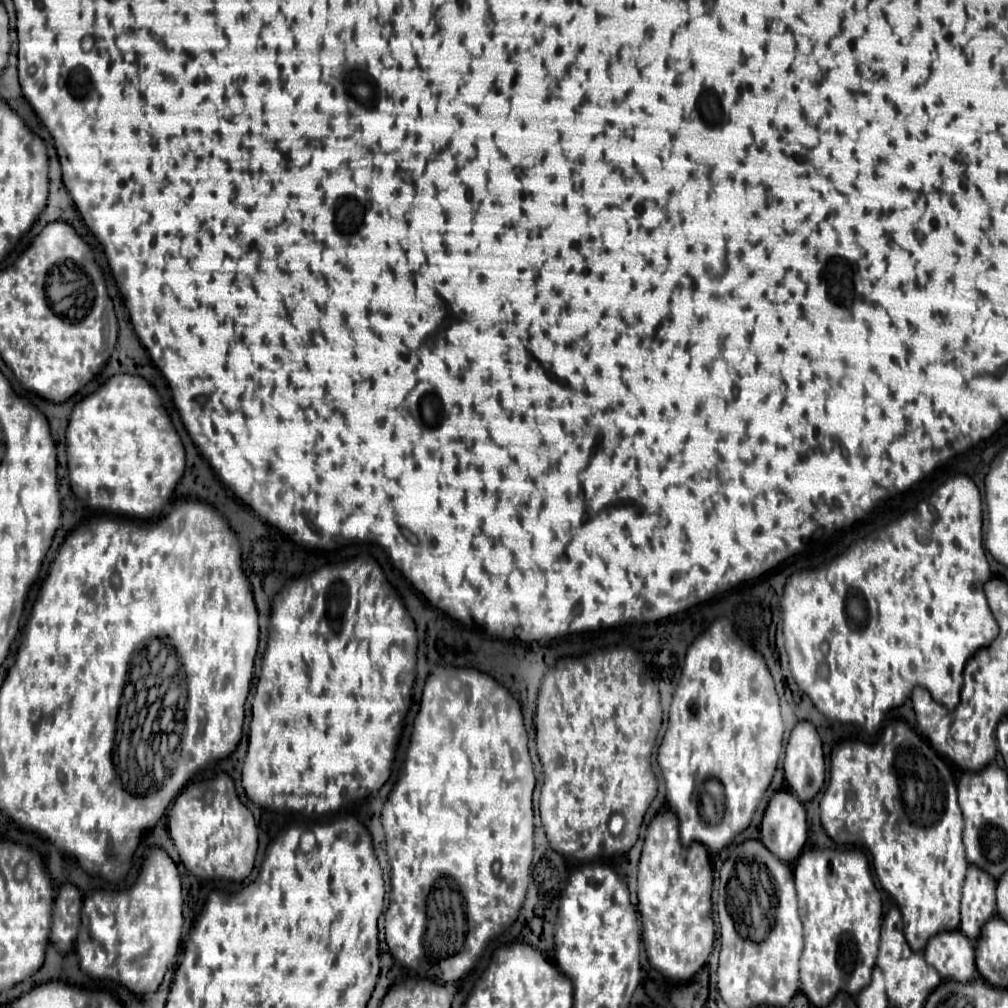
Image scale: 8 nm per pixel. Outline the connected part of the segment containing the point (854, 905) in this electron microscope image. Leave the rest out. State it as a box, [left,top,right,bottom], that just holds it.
[793,847,881,1007]

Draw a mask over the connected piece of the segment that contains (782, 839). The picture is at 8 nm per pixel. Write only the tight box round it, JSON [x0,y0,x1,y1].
[761,789,807,865]

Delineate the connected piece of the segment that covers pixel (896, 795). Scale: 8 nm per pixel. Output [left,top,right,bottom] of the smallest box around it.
[821,721,967,951]

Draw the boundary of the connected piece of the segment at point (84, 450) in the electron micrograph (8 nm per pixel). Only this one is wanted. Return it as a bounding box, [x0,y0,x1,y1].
[67,373,185,519]

